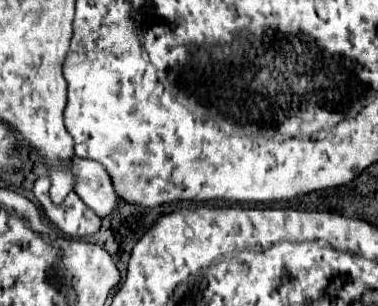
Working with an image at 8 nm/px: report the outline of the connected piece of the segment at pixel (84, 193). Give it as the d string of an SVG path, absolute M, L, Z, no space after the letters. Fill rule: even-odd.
M73 156L71 174L75 180L75 192L97 216L103 218L115 208L117 194L111 186L109 174L99 162Z

